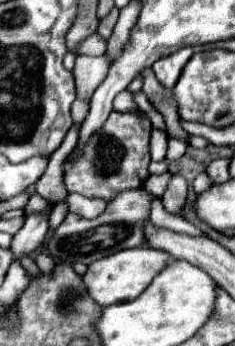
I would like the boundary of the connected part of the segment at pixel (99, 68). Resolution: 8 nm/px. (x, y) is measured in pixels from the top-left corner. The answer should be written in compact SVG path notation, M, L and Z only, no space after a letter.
M78 56L76 58L76 68L74 68L74 78L76 78L76 94L84 94L84 98L90 98L96 86L106 78L108 72L108 58L86 58Z

